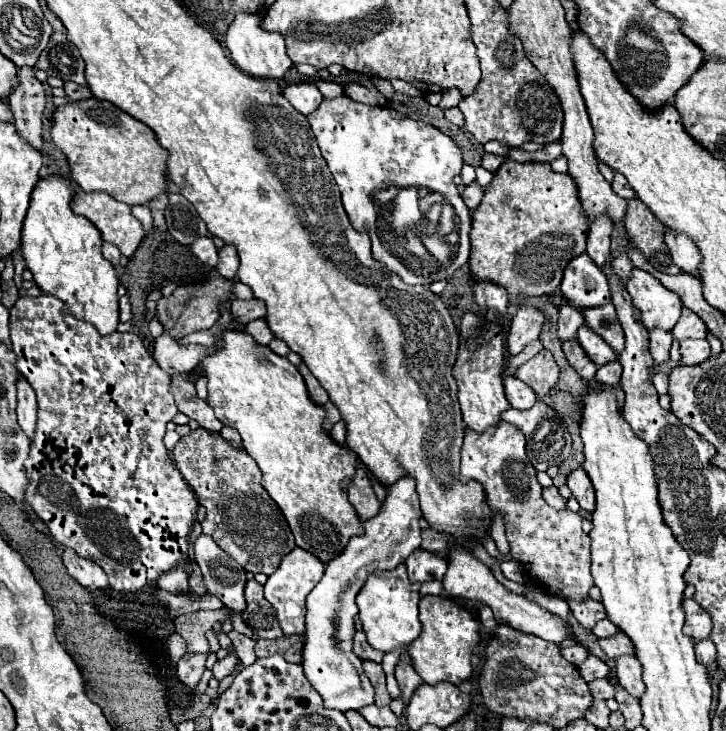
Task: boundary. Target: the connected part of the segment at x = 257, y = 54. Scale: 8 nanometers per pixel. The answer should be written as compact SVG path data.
M238 14L232 24L230 30L226 30L226 48L230 50L230 58L234 60L234 64L254 76L254 78L274 78L280 80L284 76L284 72L292 66L292 60L286 54L286 44L280 32L266 32L262 28L262 14Z

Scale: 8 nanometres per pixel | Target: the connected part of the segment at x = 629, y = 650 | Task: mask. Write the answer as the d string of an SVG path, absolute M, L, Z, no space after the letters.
M616 632L614 636L608 636L608 638L600 638L598 644L606 652L606 656L612 658L612 660L618 658L618 656L624 656L624 654L630 654L630 656L634 654L632 640L622 632Z

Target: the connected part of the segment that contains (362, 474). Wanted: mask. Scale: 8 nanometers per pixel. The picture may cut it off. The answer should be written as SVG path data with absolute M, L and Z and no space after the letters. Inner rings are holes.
M356 462L356 474L348 486L348 500L362 520L370 520L372 514L378 512L378 500L372 490L372 482L368 478L366 468L358 462ZM374 502L376 502L376 506L374 506Z

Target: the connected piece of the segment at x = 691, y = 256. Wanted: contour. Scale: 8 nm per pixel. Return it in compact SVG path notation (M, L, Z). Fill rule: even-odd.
M670 228L664 230L664 240L666 240L666 246L670 250L670 256L674 260L674 264L682 270L682 272L688 272L688 274L698 274L698 264L702 260L698 248L692 244L692 240L686 236L686 234L680 234L680 232L674 232Z

